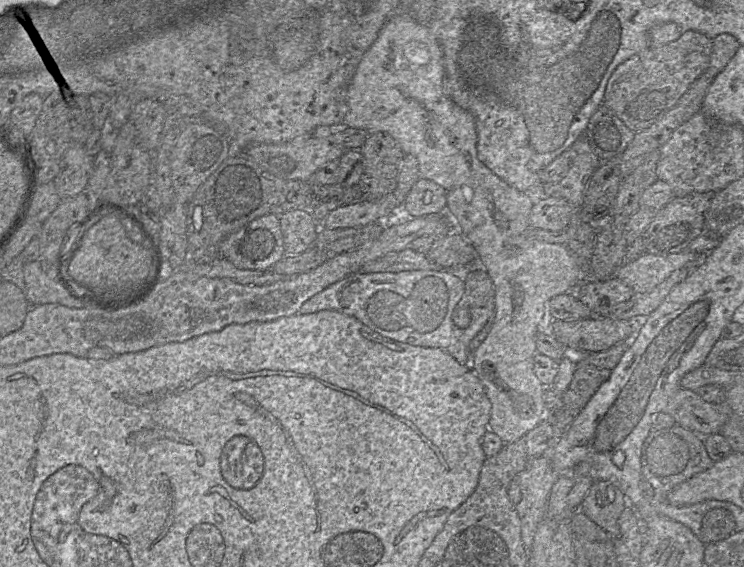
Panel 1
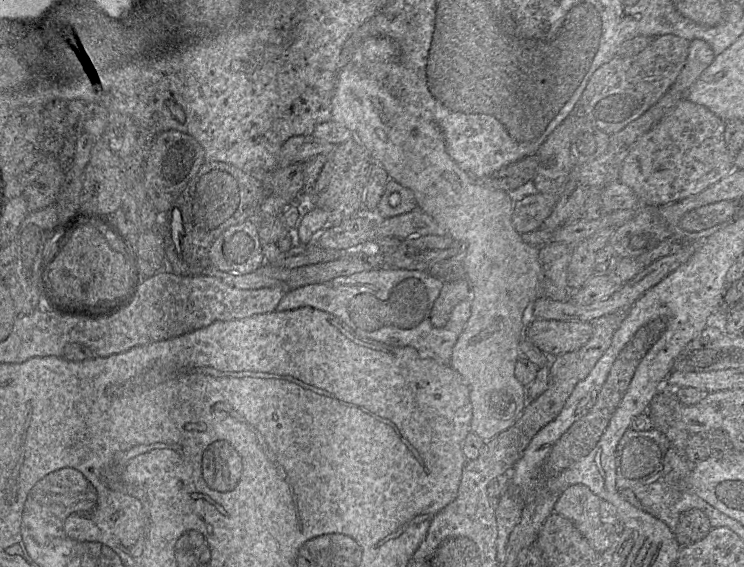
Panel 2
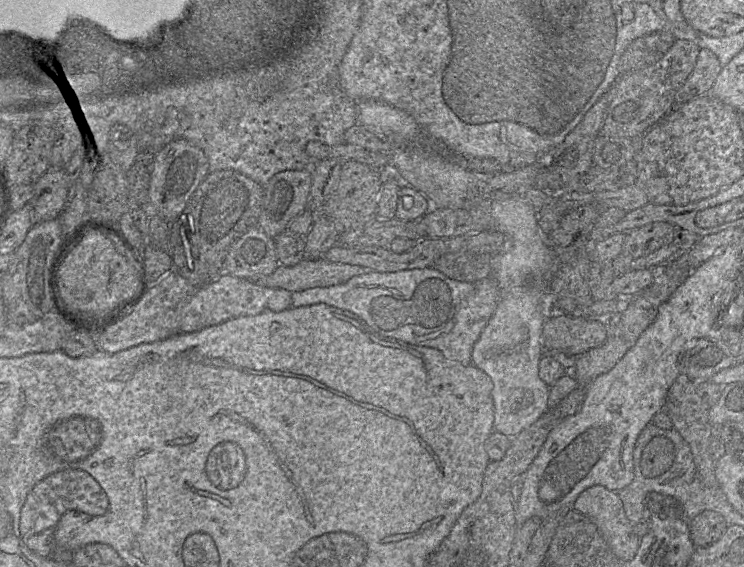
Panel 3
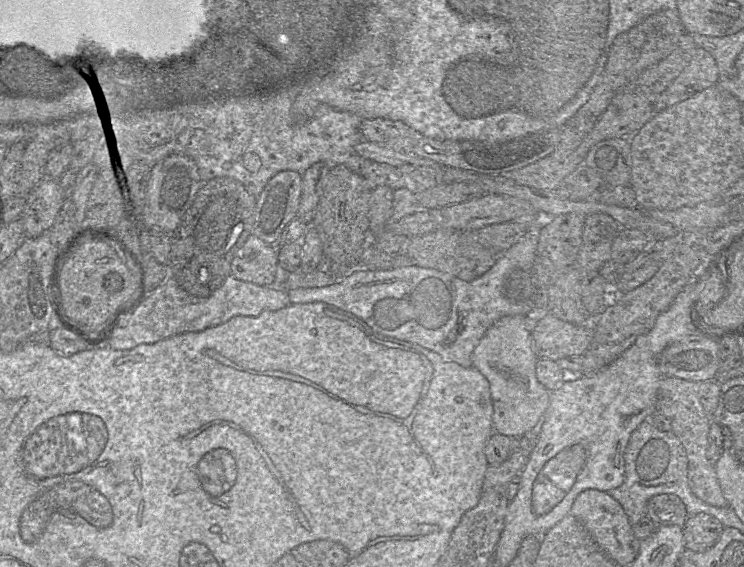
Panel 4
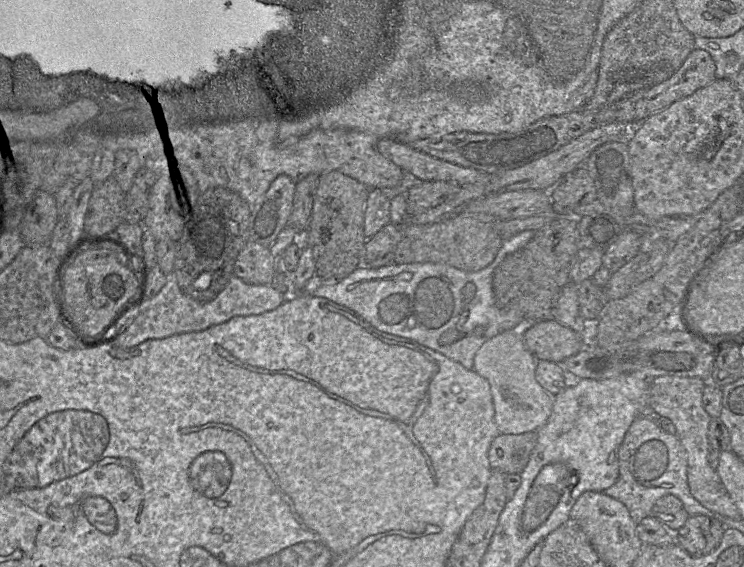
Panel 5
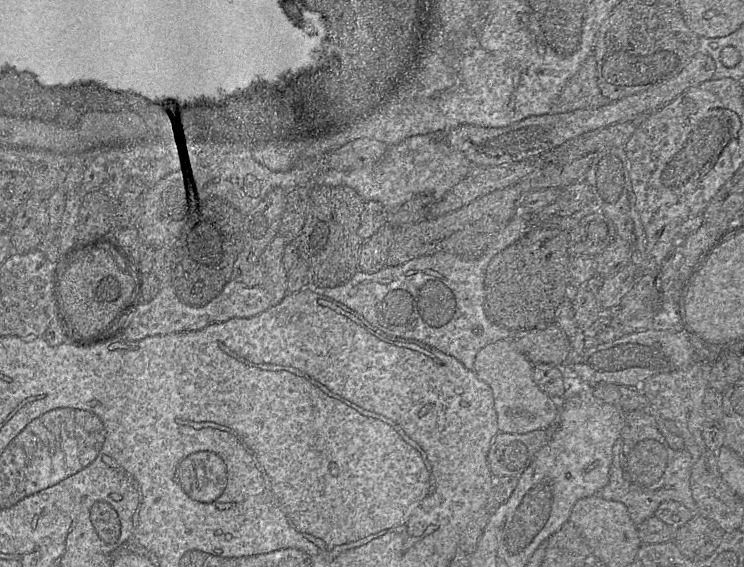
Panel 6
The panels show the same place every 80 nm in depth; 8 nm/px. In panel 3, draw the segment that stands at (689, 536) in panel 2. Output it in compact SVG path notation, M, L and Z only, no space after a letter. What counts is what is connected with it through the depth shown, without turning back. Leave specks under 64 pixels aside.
M704 510L698 514L690 523L690 539L695 548L707 547L718 541L728 524L724 518L717 512Z

